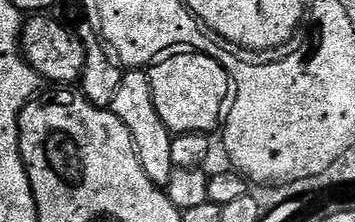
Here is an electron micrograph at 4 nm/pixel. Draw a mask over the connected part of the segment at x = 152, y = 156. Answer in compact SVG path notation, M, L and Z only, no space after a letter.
M128 70L124 72L118 91L114 93L111 112L130 130L130 138L134 142L134 150L138 154L138 162L142 162L142 170L146 170L146 178L160 188L167 189L174 171L174 161L170 155L170 142L174 133L168 129L166 122L158 118L158 110L154 110L154 98L150 90L150 78L147 71Z

